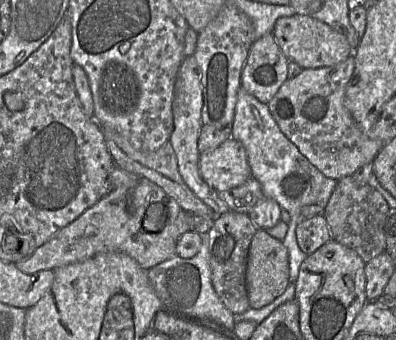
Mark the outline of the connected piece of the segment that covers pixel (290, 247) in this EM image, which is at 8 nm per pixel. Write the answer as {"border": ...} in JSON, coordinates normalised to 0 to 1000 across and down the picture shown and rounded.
{"border":[[[611,256],[601,268],[581,397],[583,406],[616,429],[636,518],[659,541],[667,582],[694,588],[710,615],[730,624],[735,638],[725,688],[712,706],[730,747],[730,838],[725,850],[712,868],[664,906],[629,906],[609,924],[588,924],[593,953],[609,944],[636,944],[657,953],[705,900],[745,879],[745,829],[758,782],[778,753],[758,732],[750,715],[747,668],[755,653],[768,647],[763,632],[765,609],[801,597],[803,576],[826,521],[715,394],[684,338],[677,309],[657,300]]]}

